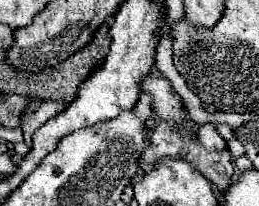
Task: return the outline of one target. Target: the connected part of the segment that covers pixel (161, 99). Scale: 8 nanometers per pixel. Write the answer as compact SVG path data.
M147 76L141 84L143 92L149 92L153 98L153 106L157 108L159 116L171 122L183 120L185 114L181 114L181 98L173 92L169 80L165 76Z

